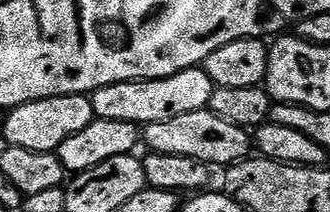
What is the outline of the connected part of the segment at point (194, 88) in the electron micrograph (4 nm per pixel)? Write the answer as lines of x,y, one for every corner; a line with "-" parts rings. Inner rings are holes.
194,66
164,78
144,78
142,82
118,82
97,88
90,95
96,118
105,120
125,120
142,128
160,122
173,120
173,116
185,116
185,112
197,112
207,109
215,82
206,72

